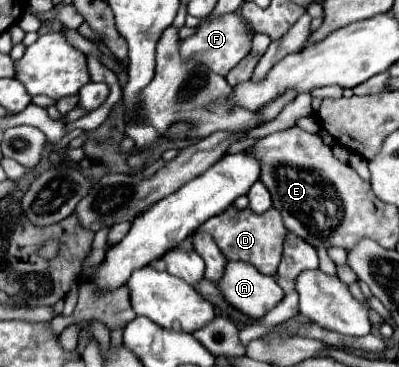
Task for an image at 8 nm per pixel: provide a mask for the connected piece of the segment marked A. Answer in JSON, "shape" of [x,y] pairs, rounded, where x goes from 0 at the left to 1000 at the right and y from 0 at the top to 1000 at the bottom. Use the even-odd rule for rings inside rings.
{"shape":[[[569,711],[559,755],[539,777],[559,815],[624,869],[659,864],[709,815],[709,787],[684,755],[604,711]]]}

